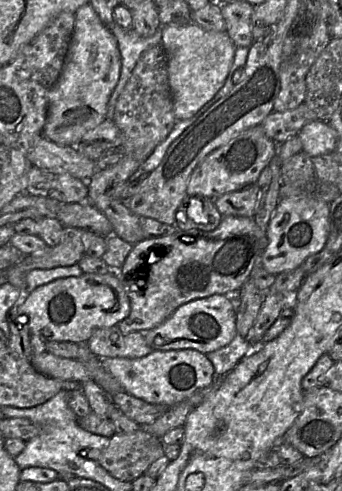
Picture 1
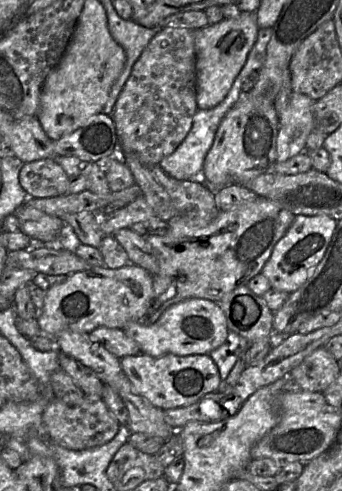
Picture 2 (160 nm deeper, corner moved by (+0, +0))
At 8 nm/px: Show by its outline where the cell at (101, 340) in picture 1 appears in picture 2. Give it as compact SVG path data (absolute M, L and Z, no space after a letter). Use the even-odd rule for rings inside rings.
M99 327L88 334L91 341L102 345L118 359L141 353L139 345L123 329Z

